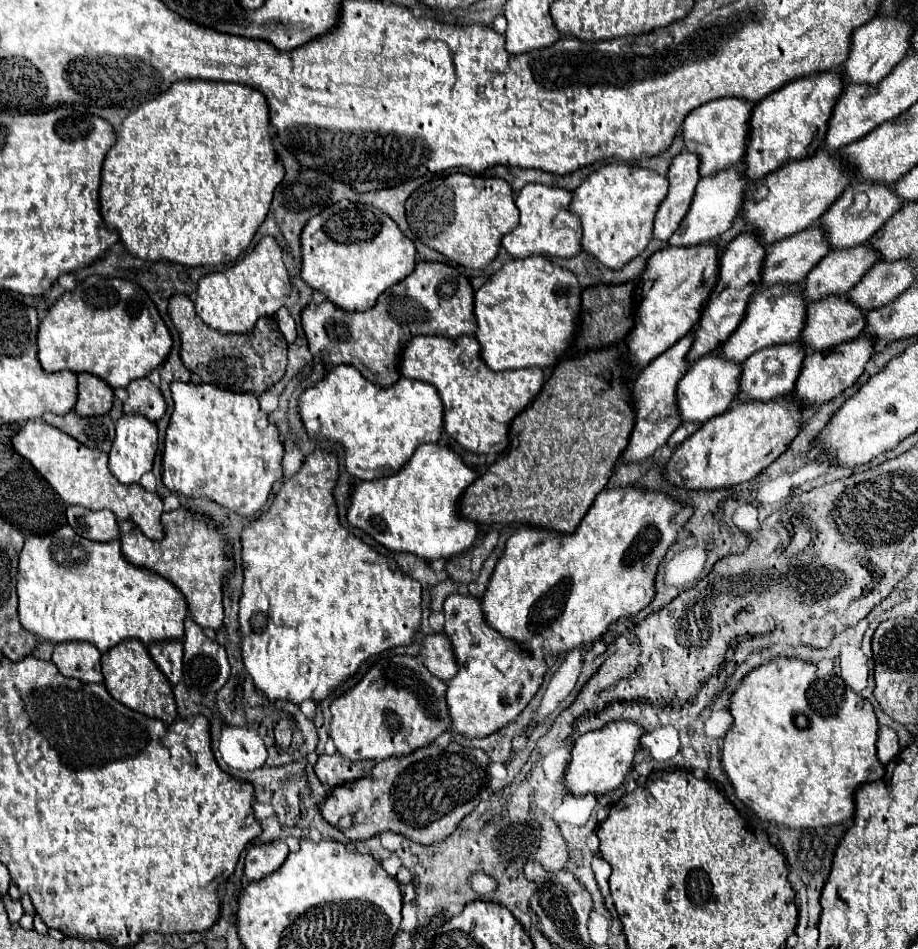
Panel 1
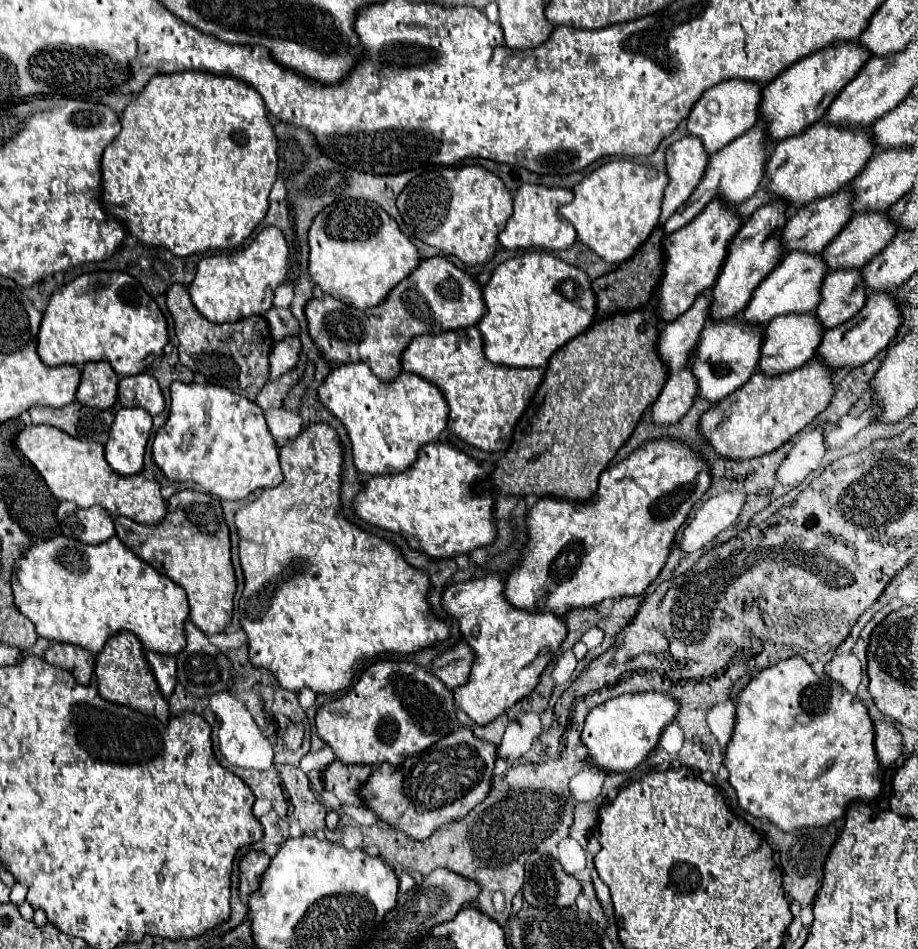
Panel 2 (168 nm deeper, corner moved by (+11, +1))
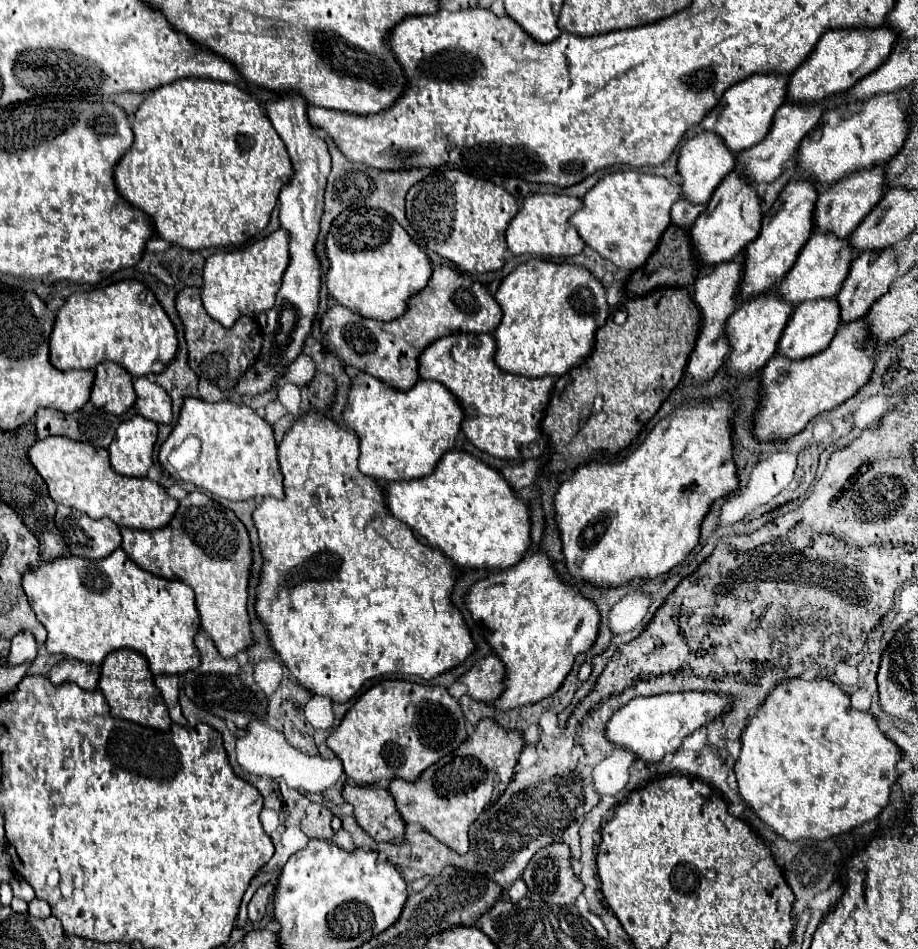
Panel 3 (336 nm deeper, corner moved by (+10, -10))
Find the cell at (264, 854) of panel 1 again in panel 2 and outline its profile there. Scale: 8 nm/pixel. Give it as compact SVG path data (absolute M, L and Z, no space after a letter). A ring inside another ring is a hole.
M251 851L245 855L245 859L241 863L241 885L239 885L239 891L243 897L249 897L251 893L255 893L259 889L261 875L269 867L269 861L271 859L259 851Z

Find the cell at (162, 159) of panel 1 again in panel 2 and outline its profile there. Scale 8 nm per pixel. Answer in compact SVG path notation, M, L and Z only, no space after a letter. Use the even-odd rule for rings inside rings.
M181 71L171 75L153 75L145 89L125 107L121 115L121 133L119 137L105 149L101 171L103 171L103 197L101 201L105 211L117 217L125 223L129 229L129 235L137 237L141 243L147 245L159 245L167 247L173 255L187 257L193 253L205 253L209 249L235 249L239 247L251 231L263 221L267 209L269 209L269 191L277 179L279 173L279 159L277 159L277 137L275 131L267 119L267 109L261 99L261 95L241 79L231 79L225 75L209 75L203 71Z

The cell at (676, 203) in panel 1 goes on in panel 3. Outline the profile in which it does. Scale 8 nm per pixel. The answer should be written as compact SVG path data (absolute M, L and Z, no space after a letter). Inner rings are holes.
M700 132L698 136L686 140L680 148L678 156L678 174L682 176L682 194L680 200L688 200L690 204L706 204L712 196L712 192L720 186L726 174L734 168L734 152L726 150L722 140L714 136L712 132Z

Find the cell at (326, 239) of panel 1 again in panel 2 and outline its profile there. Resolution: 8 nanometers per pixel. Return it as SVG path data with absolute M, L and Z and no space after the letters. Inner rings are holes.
M341 199L325 207L309 229L309 275L335 299L357 309L381 305L389 291L419 263L417 247L401 233L393 217L367 199Z

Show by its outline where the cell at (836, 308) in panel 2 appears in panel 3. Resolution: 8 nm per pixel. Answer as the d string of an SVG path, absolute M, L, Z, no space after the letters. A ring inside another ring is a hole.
M870 252L870 256L858 256L850 266L850 272L842 284L842 290L836 296L836 302L840 306L840 322L850 324L866 316L870 306L882 294L888 292L888 286L896 278L896 274L898 274L898 264L894 264L894 252Z

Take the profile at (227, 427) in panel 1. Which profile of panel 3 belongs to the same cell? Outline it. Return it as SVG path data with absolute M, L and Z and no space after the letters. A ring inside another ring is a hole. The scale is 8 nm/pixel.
M184 398L178 424L160 446L158 460L172 478L192 482L220 498L240 502L258 496L284 496L276 452L272 426L252 408L232 400L206 402L202 398Z

